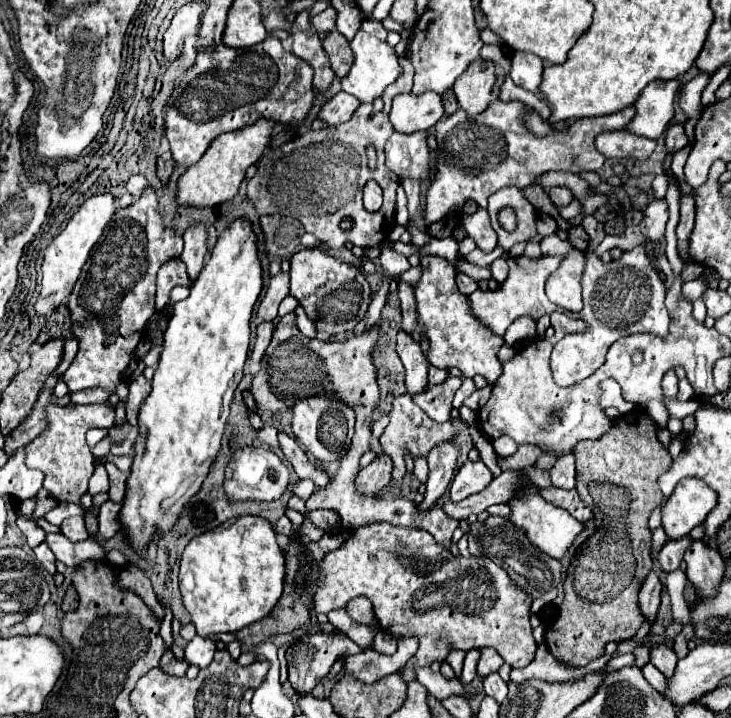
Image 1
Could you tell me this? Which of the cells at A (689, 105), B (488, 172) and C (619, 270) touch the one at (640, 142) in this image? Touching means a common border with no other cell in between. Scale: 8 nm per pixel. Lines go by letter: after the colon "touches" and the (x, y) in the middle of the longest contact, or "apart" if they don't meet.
A: apart
B: touches (599, 134)
C: apart

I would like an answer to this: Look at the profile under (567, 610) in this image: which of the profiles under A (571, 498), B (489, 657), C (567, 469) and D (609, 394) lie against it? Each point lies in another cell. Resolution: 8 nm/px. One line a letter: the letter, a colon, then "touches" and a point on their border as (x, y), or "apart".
A: touches (584, 502)
B: apart
C: touches (575, 468)
D: touches (629, 412)

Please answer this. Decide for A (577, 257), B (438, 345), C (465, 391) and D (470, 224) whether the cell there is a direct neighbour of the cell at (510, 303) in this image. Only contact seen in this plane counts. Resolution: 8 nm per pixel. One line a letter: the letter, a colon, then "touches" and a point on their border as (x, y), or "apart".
A: touches (549, 276)
B: touches (481, 321)
C: apart
D: apart

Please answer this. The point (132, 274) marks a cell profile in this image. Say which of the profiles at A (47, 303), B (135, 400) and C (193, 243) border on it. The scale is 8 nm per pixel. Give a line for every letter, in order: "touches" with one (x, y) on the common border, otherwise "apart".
A: touches (91, 251)
B: touches (128, 393)
C: touches (183, 246)

